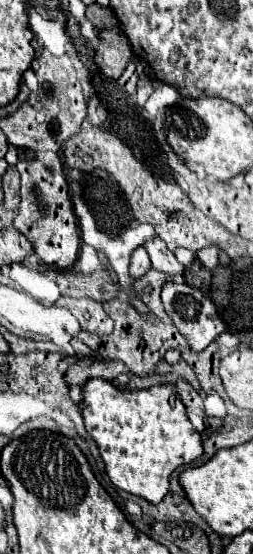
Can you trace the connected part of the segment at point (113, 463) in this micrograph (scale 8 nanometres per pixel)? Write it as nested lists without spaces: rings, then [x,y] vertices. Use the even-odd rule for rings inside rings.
[[[89,379],[83,385],[81,405],[85,429],[99,447],[111,483],[151,503],[159,503],[165,497],[169,477],[177,467],[195,461],[203,453],[201,437],[189,423],[173,385],[125,391],[105,379]]]

